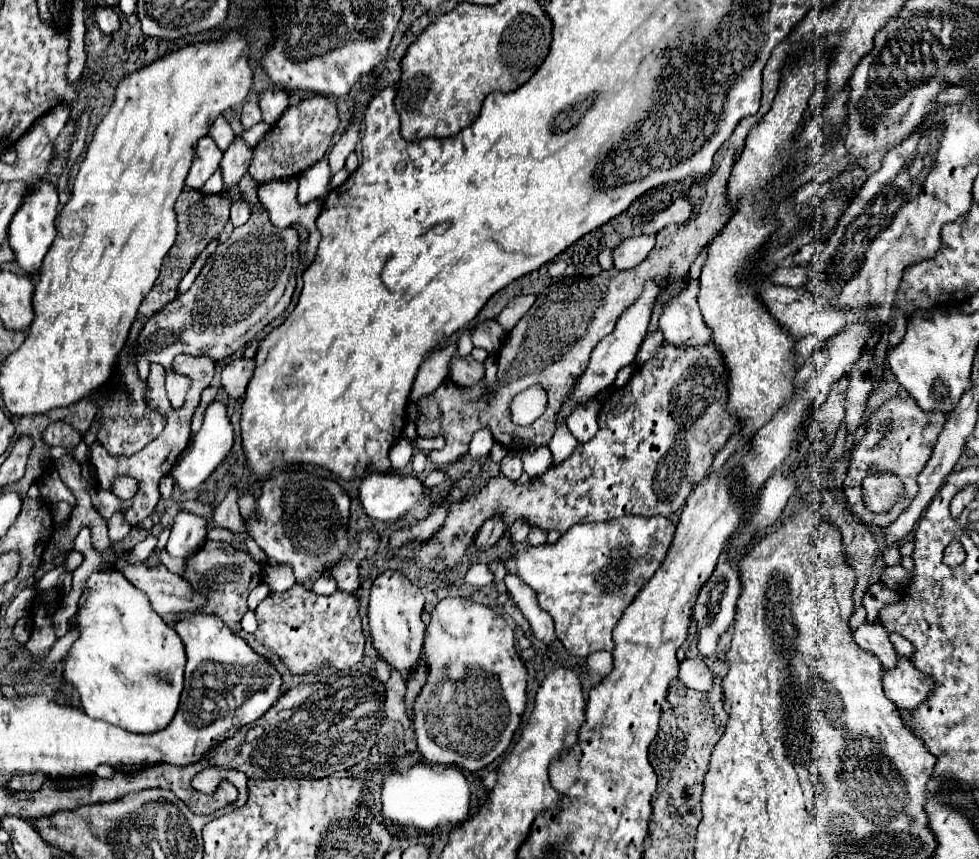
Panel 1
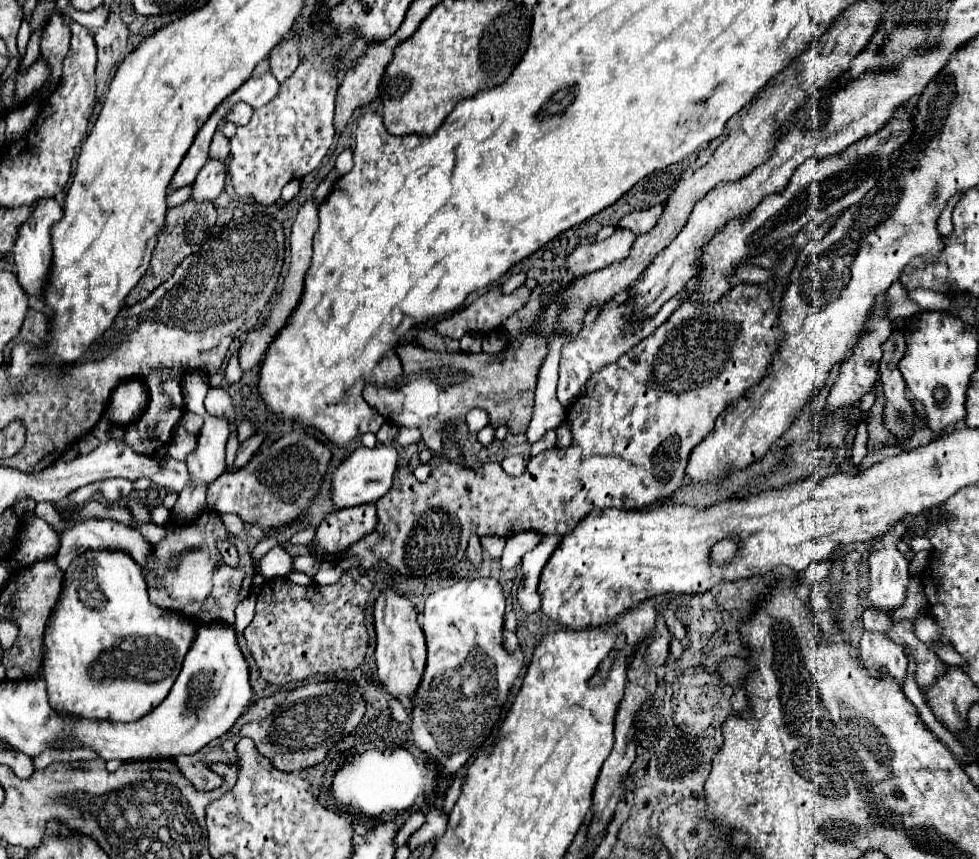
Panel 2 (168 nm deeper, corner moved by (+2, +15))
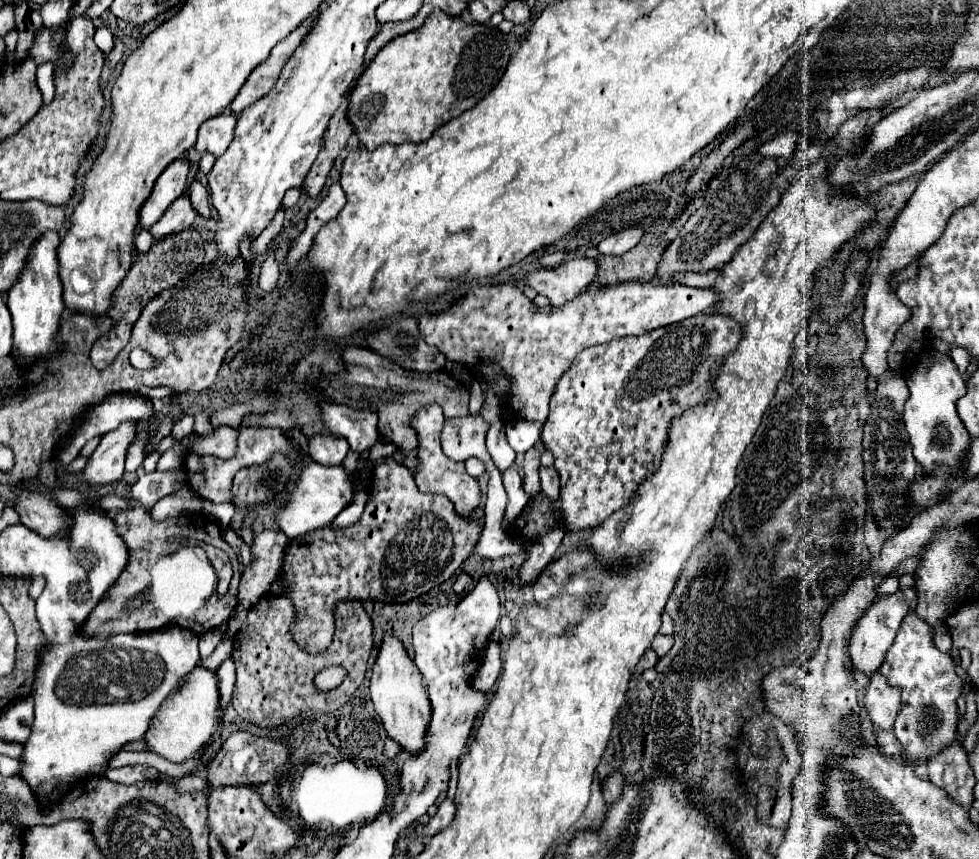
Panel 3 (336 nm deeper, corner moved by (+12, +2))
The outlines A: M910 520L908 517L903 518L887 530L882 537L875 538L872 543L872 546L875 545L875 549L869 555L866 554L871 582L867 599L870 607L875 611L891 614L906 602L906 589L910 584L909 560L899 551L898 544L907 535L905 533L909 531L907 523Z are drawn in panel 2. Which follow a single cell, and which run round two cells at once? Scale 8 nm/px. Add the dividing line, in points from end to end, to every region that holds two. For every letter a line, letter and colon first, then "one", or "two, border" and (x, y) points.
A: one

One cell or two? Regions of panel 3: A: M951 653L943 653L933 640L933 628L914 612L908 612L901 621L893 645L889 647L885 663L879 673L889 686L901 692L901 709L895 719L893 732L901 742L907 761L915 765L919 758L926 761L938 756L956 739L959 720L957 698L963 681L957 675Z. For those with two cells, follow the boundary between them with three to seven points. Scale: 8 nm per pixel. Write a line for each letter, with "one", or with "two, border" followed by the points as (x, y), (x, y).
A: one

